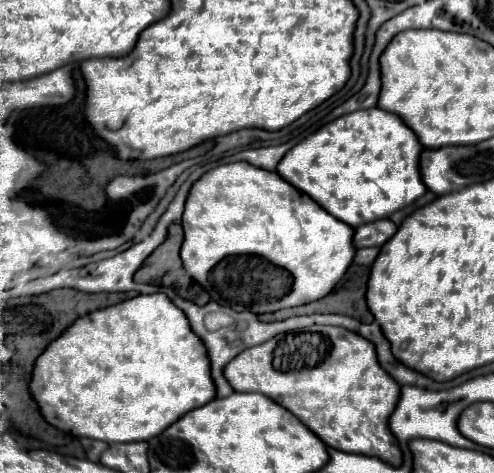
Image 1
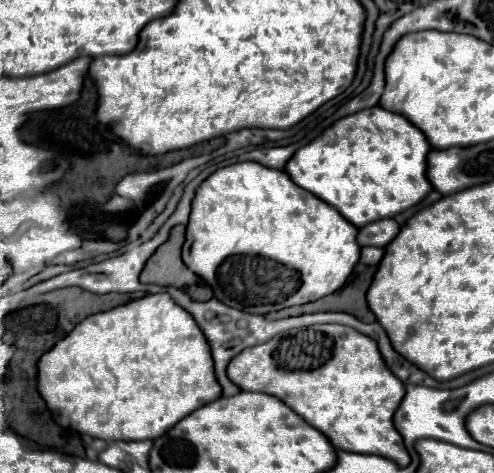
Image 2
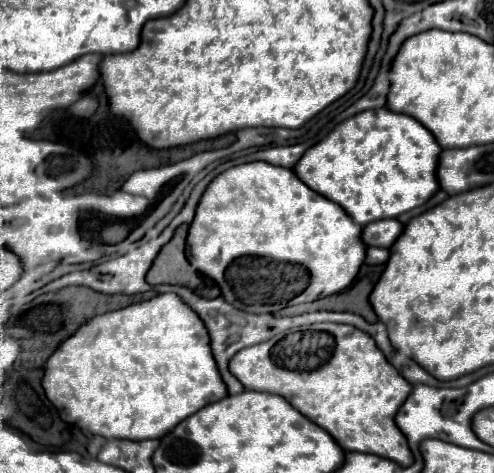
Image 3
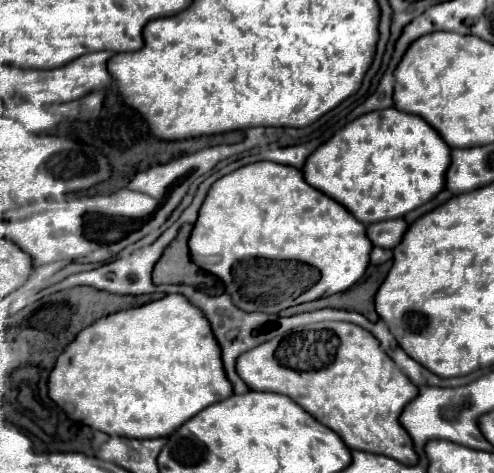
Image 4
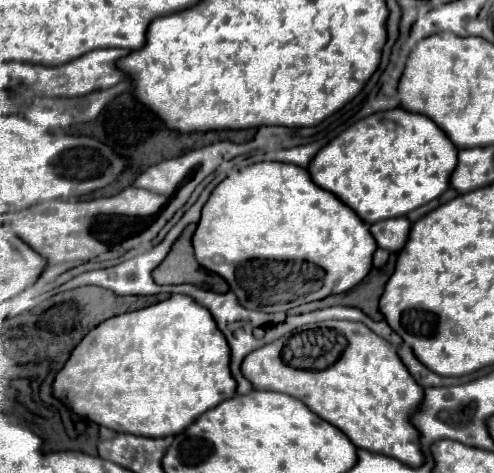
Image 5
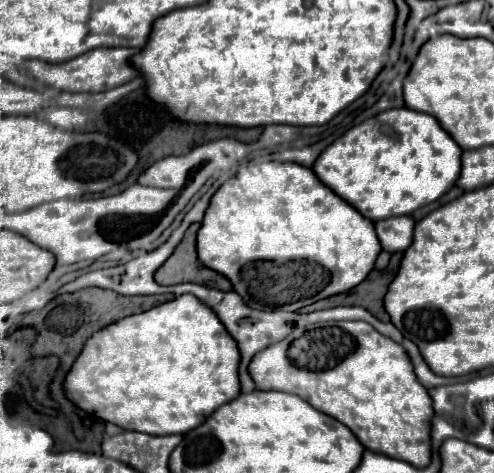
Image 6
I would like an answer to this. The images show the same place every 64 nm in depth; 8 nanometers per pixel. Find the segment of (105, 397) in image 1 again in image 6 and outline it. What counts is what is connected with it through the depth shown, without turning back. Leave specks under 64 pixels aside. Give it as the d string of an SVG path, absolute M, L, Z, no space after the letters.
M182 294L152 310L122 318L88 338L84 352L66 376L66 390L70 400L104 422L114 422L126 430L148 432L154 436L186 434L204 424L216 408L228 404L228 400L234 400L240 394L238 364L240 348L222 326L216 312L196 296Z

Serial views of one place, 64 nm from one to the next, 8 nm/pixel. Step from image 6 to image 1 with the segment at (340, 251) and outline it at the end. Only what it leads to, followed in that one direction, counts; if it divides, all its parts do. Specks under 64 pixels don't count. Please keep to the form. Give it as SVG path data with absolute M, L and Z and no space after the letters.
M234 162L234 164L224 164L218 166L210 172L206 172L198 182L194 182L188 200L186 200L186 212L184 212L184 244L182 244L182 262L184 268L190 272L190 276L200 282L208 294L212 296L212 300L216 300L220 306L230 306L236 312L254 312L254 314L264 314L264 312L276 312L282 308L292 308L292 306L302 306L314 300L324 298L326 294L330 294L334 290L334 286L346 276L354 256L356 256L356 246L352 244L352 232L354 228L340 222L338 218L334 218L330 212L326 212L318 202L314 202L308 194L298 192L298 188L294 188L292 184L288 184L278 172L270 172L258 166L252 166L250 162Z

